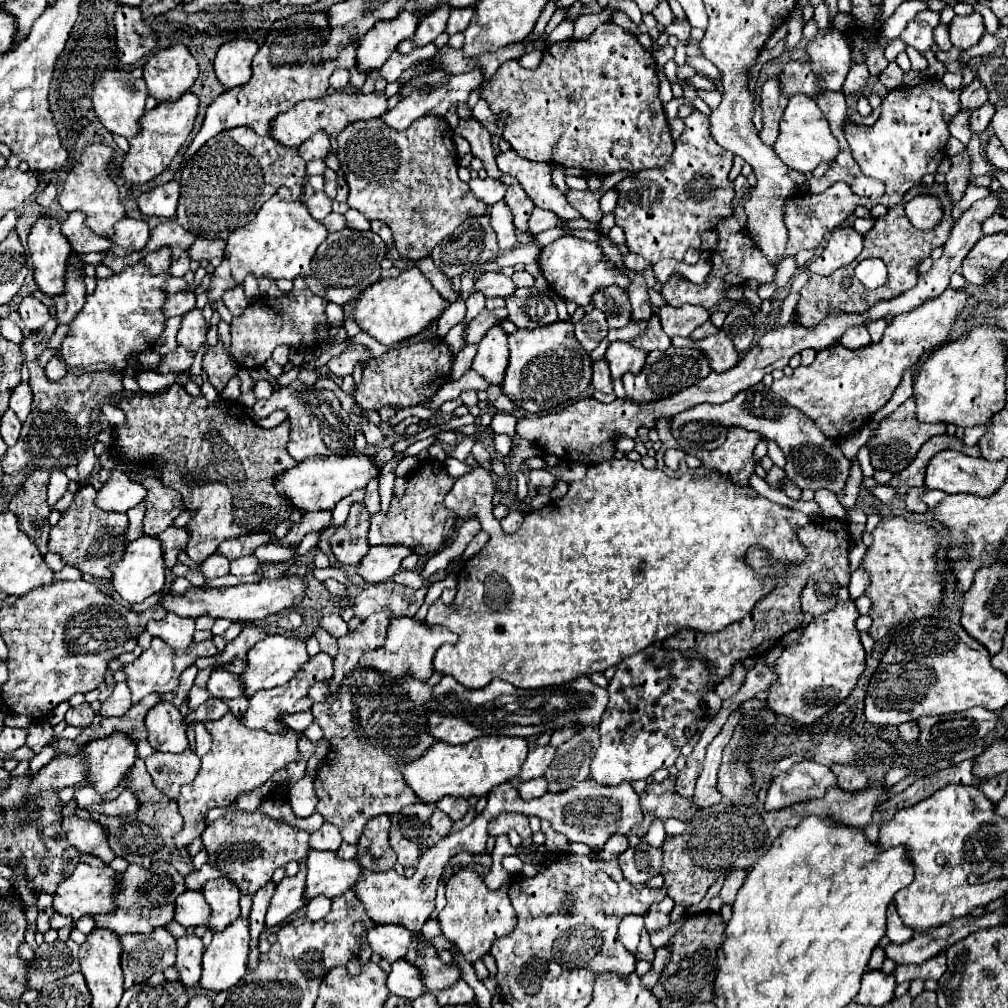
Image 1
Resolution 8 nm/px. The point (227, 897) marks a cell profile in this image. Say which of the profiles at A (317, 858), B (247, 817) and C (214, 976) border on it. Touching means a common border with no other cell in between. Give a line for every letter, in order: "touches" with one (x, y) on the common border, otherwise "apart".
A: apart
B: touches (234, 884)
C: touches (226, 926)

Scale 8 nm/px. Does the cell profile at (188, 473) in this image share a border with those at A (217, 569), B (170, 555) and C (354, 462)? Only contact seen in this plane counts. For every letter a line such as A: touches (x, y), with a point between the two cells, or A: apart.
A: touches (207, 556)
B: touches (188, 537)
C: touches (277, 489)

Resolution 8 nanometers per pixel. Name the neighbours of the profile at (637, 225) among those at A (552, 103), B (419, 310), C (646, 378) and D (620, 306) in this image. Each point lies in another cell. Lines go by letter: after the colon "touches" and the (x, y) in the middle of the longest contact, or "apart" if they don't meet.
A: touches (659, 166)
B: apart
C: apart
D: apart

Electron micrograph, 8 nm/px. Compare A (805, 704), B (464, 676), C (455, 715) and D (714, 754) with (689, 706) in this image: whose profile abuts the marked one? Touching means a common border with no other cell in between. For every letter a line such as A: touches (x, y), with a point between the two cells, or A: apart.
A: apart
B: touches (638, 651)
C: touches (605, 706)
D: apart

